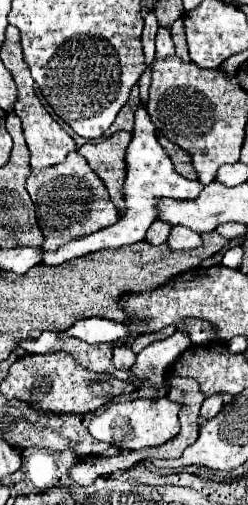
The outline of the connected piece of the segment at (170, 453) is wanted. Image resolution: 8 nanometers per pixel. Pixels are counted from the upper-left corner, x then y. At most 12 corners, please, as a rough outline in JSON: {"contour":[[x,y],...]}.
{"contour":[[166,379],[182,403],[180,433],[166,445],[132,451],[136,463],[174,459],[196,441],[206,399],[192,379]]}

